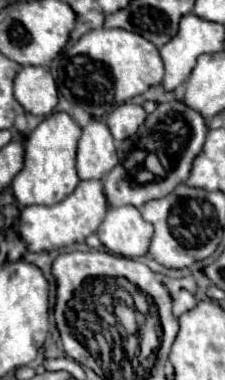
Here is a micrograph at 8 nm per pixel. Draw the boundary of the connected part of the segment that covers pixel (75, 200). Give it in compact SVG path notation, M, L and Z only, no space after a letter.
M81 181L71 195L67 195L61 203L45 207L45 205L31 205L21 209L19 219L19 235L25 241L27 249L33 253L41 251L57 251L69 247L73 243L85 241L87 235L95 233L99 223L107 213L107 203L103 195L103 181Z

